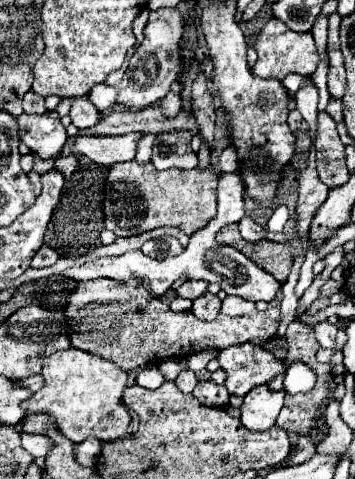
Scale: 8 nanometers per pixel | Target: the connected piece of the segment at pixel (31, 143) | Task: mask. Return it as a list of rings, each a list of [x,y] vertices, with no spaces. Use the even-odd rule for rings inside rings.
[[[46,111],[42,115],[22,113],[16,117],[16,121],[20,139],[42,159],[54,159],[68,139],[68,133],[56,111]]]

